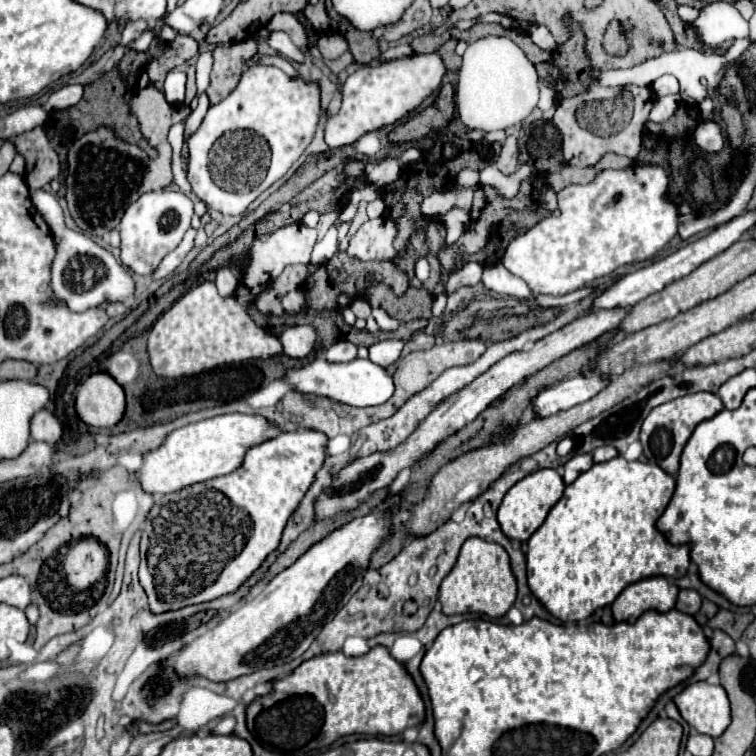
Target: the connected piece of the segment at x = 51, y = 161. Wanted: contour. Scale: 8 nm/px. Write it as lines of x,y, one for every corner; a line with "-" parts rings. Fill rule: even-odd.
29,131
23,135
17,135
13,139
15,147
19,153
25,155
25,183
29,187
29,191
37,191
43,185
47,185
49,181
53,181
59,175
59,161
55,151
51,151
45,133
37,131

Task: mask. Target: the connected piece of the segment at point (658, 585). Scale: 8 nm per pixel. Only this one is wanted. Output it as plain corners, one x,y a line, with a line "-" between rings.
647,577
641,579
621,591
621,595
613,601
611,611
615,621
633,623
637,621
645,611
659,611
665,613
675,607
679,595
679,587
671,583
667,577

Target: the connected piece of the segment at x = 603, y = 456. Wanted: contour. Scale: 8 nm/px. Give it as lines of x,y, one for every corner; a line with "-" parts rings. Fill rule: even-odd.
597,447
593,451
593,461
595,463
603,463
603,461
609,461
609,459
613,459
617,455
619,455
619,451
615,447

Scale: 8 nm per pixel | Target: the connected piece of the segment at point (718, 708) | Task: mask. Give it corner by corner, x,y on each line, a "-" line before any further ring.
707,681
689,683
673,697
673,703
689,727
713,739
719,737
731,721
729,697
721,685
709,685

